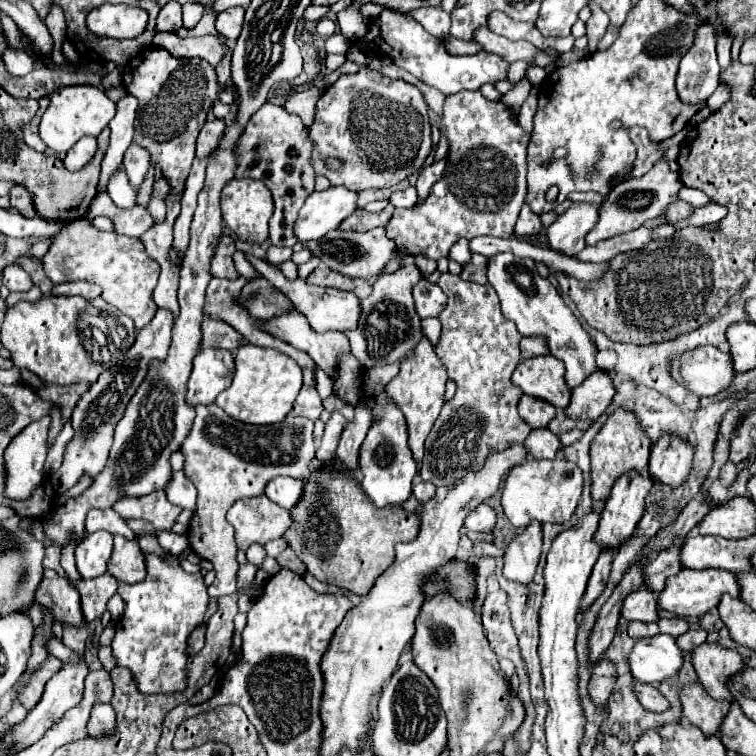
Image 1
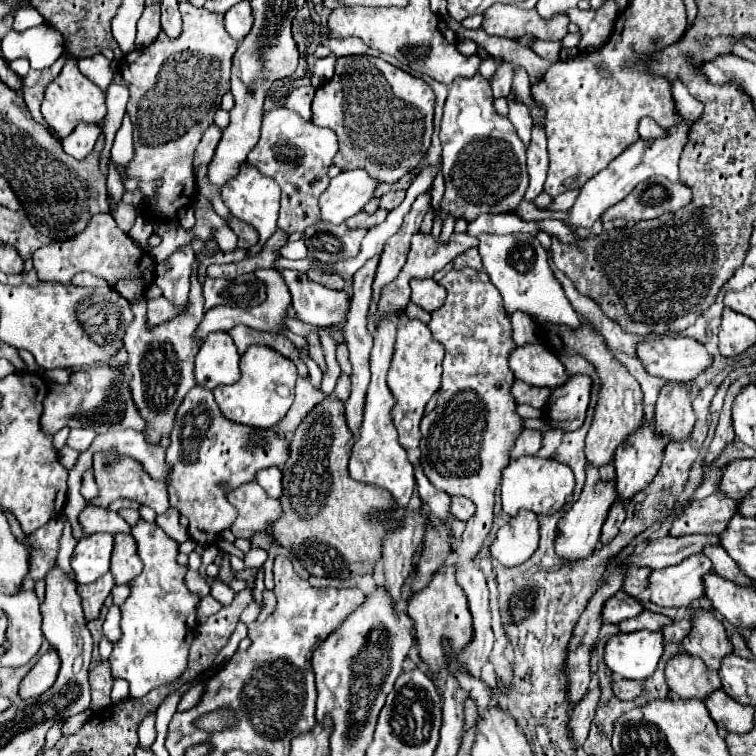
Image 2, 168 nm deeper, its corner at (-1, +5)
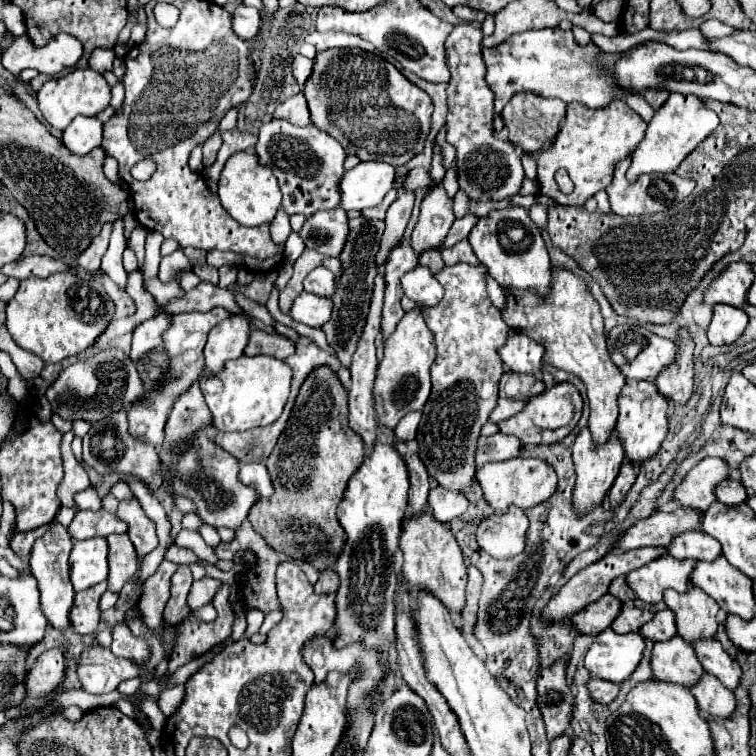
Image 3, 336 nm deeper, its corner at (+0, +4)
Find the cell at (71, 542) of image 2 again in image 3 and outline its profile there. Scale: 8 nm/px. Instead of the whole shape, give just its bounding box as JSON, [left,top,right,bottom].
[57,432,89,512]

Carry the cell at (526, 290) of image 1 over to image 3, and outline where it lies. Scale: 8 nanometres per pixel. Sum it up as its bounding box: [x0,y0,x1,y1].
[469,208,551,298]

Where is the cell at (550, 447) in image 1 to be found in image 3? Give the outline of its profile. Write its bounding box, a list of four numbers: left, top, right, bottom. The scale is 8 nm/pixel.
[475,434,521,468]

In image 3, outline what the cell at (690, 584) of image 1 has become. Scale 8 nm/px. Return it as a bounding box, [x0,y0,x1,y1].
[627,556,697,604]

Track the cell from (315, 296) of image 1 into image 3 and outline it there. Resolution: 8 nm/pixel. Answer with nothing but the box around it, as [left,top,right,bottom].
[291,292,333,326]

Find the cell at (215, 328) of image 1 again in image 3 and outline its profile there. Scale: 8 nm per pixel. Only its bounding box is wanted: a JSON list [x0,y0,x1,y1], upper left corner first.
[245,330,295,360]

